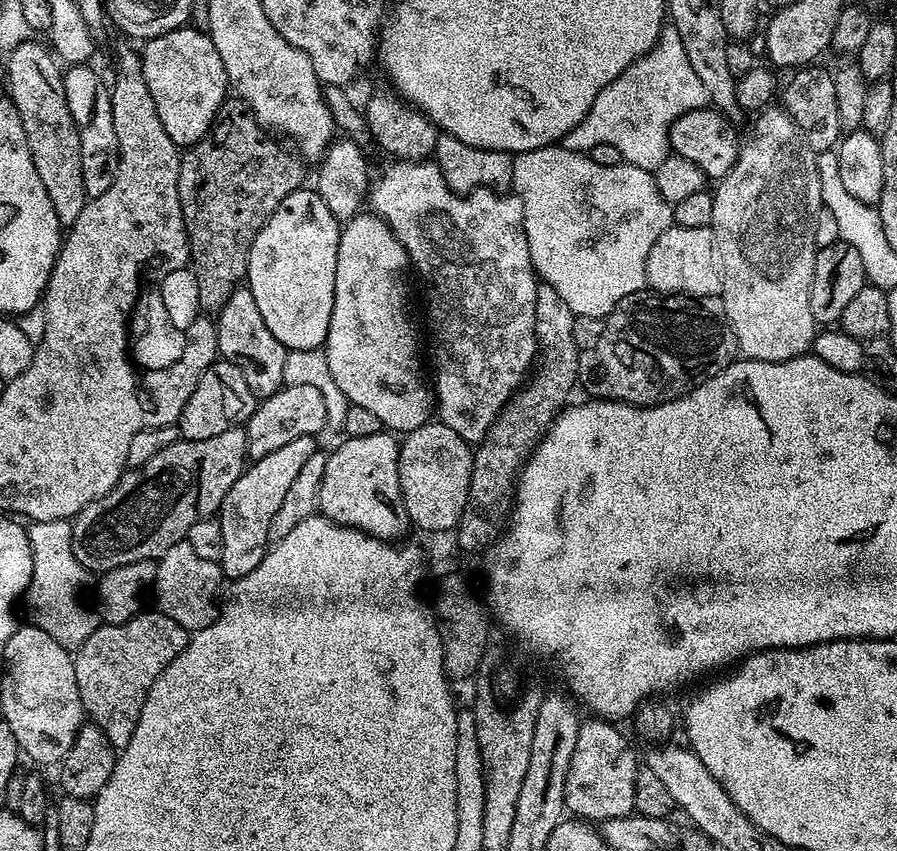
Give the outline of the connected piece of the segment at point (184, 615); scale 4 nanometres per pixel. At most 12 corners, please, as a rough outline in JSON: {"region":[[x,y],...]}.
{"region":[[191,550],[156,561],[154,608],[191,634],[216,623],[222,573]]}

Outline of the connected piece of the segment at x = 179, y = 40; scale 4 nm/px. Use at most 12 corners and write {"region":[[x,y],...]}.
{"region":[[174,28],[142,48],[166,134],[191,146],[229,95],[207,31]]}

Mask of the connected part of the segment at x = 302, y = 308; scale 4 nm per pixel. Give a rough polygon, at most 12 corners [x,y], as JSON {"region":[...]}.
{"region":[[311,187],[250,246],[246,286],[288,350],[320,348],[342,224]]}

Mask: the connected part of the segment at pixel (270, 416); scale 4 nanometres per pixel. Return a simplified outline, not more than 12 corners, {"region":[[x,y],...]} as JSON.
{"region":[[284,384],[246,422],[248,460],[326,428],[315,386]]}

